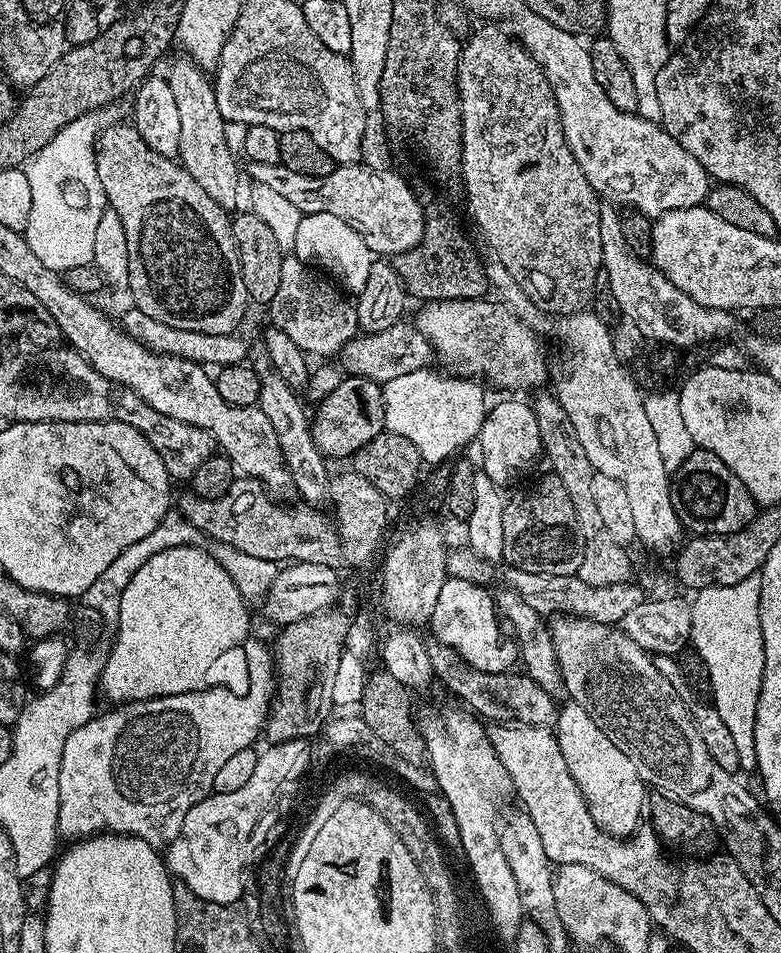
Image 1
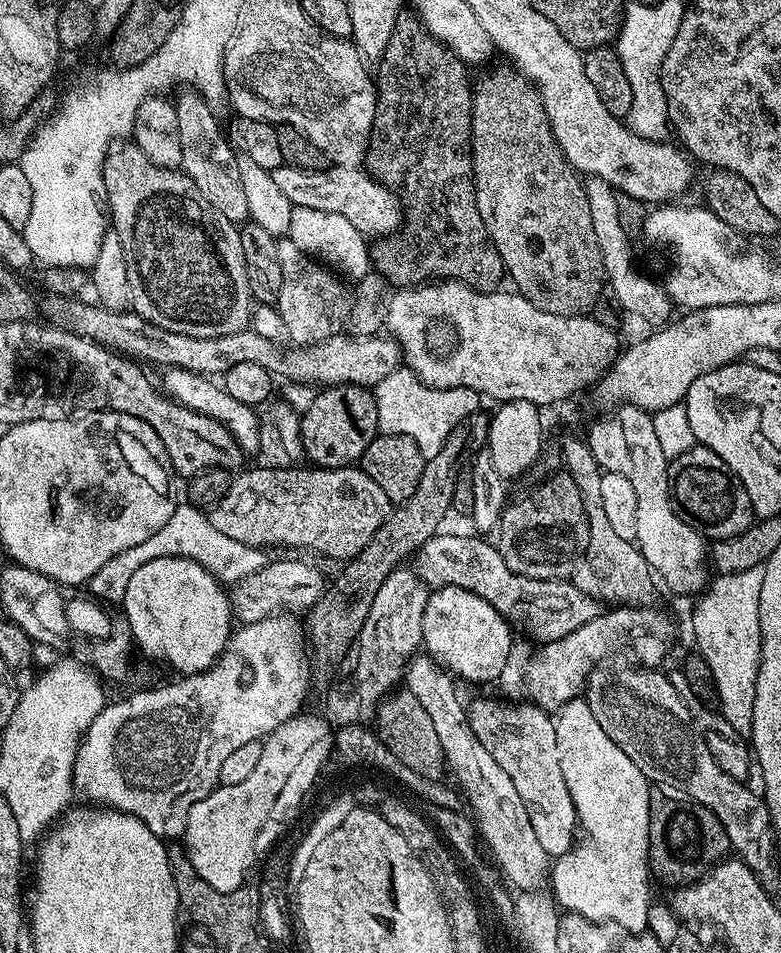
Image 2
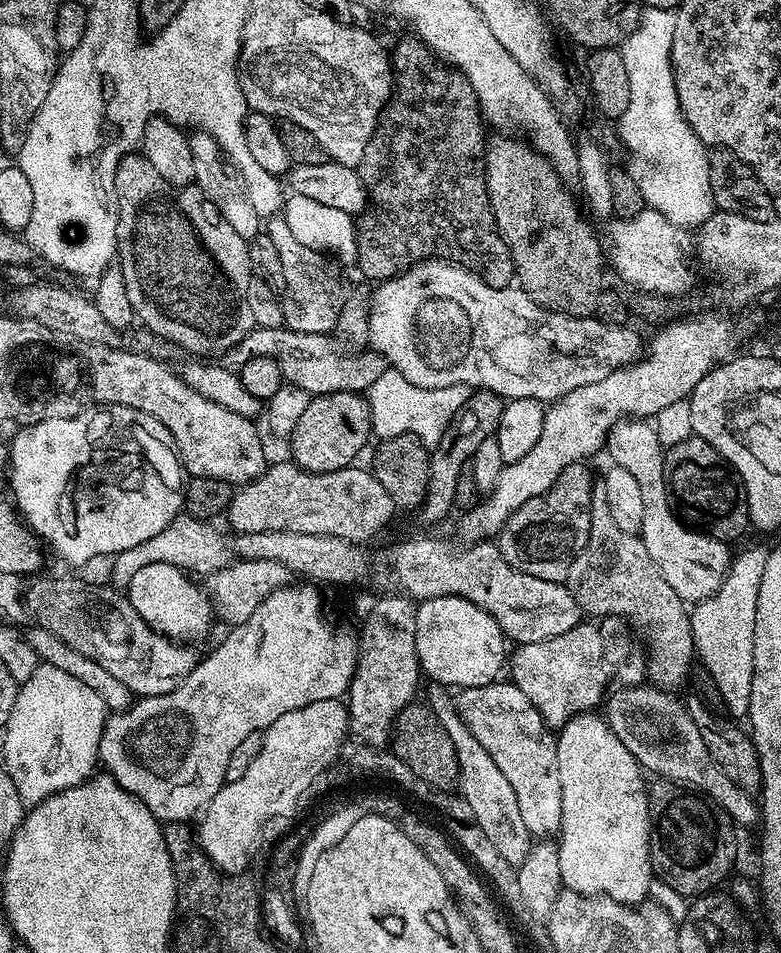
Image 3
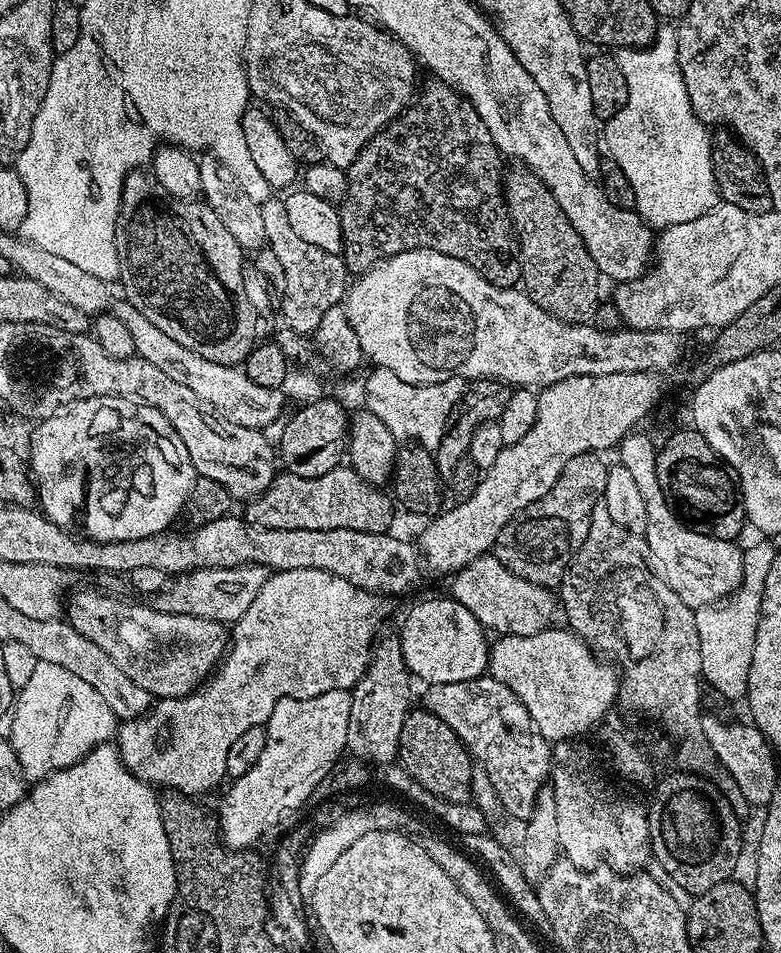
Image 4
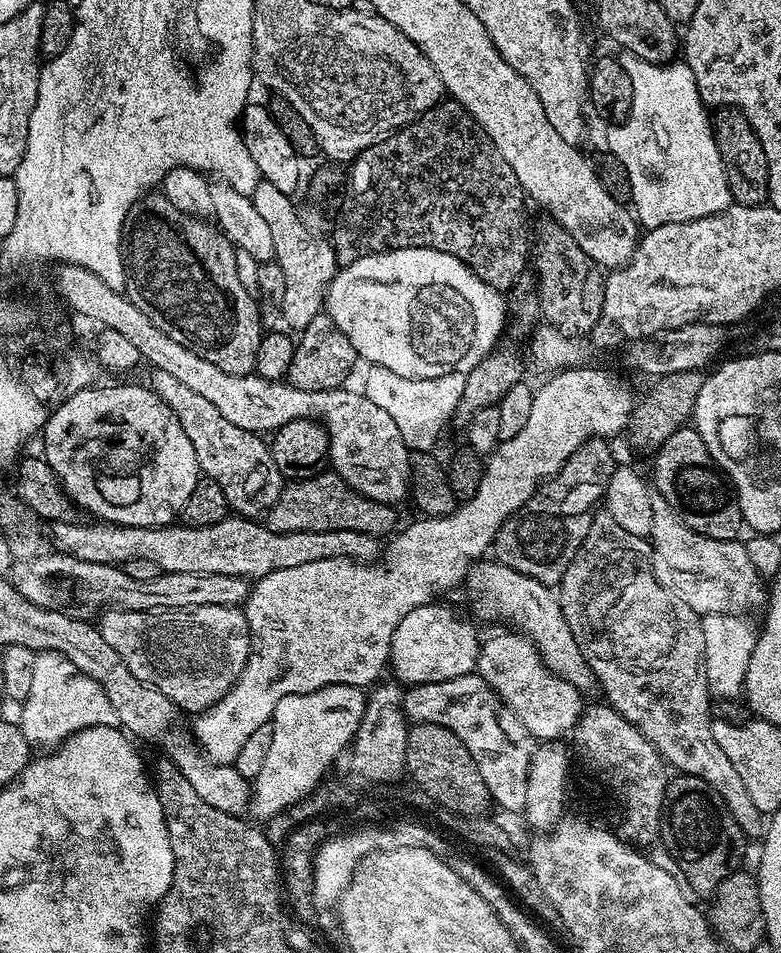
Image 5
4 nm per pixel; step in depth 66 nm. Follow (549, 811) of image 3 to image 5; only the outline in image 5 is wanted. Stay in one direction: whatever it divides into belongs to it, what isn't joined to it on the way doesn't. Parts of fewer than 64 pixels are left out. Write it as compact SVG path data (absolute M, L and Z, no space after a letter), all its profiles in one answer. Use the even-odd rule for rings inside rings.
M471 672L446 682L411 685L404 693L403 710L409 721L437 724L450 730L450 734L458 734L462 746L470 750L470 758L474 758L482 782L486 782L493 805L508 812L523 813L534 741L524 723L501 702L479 674Z

